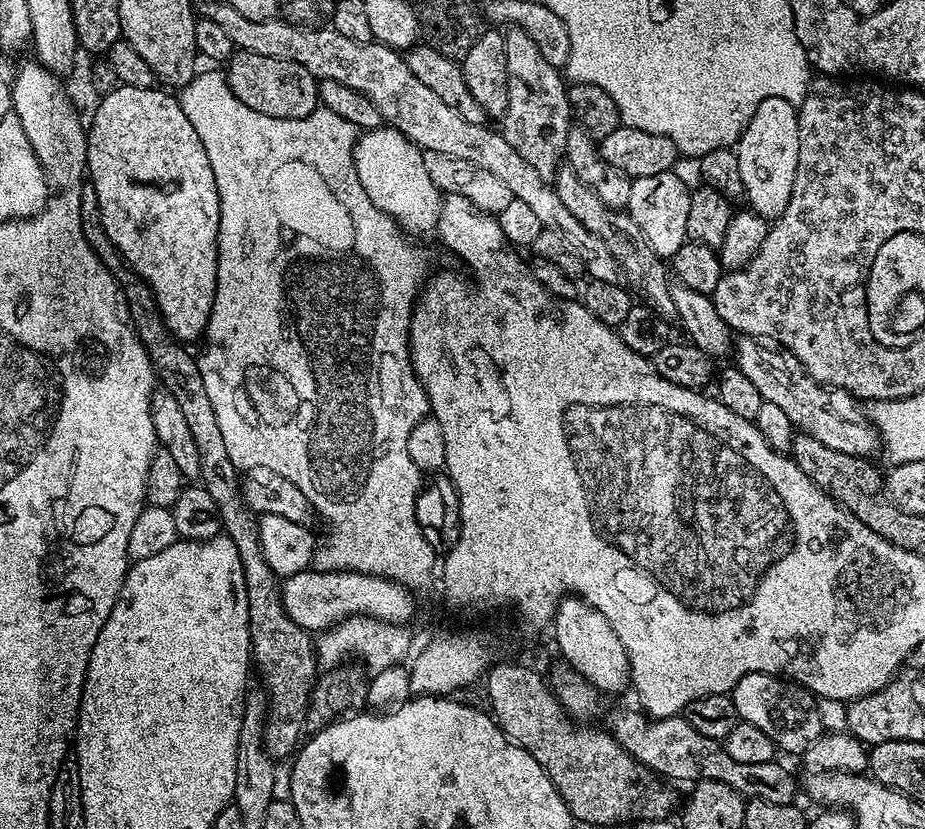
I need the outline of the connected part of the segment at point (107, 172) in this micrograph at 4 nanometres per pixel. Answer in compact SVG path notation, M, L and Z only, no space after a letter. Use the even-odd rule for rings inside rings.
M120 84L112 92L105 92L99 97L100 105L97 106L96 113L92 116L92 124L90 120L86 128L88 133L86 172L90 177L90 183L98 194L98 206L102 214L102 226L106 226L106 234L110 234L114 246L128 261L128 265L152 287L152 293L158 302L160 313L169 332L181 342L196 339L199 341L205 335L216 298L216 239L220 234L220 195L214 170L210 166L210 158L206 154L206 146L202 146L202 142L198 138L198 130L194 130L190 118L182 110L179 99L171 91L168 93L163 90L168 91L160 86L139 88L129 84Z

